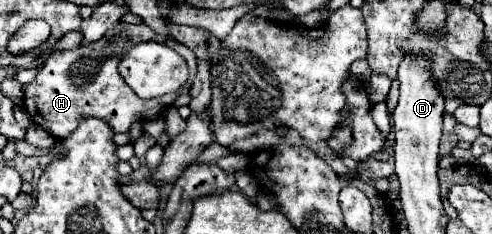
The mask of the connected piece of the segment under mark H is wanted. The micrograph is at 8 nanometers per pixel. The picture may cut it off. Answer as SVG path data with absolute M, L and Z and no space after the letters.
M119 23L105 35L105 39L99 39L97 43L91 43L83 49L55 51L45 61L45 69L39 69L33 85L23 87L23 103L27 113L31 115L31 121L41 129L49 131L55 139L65 139L77 129L79 121L85 117L97 117L107 121L113 133L127 133L131 123L135 123L137 119L147 121L155 115L165 113L181 91L157 99L139 99L117 73L117 65L113 65L121 61L121 55L125 55L127 49L143 41L155 41L155 33L149 31L145 23Z

